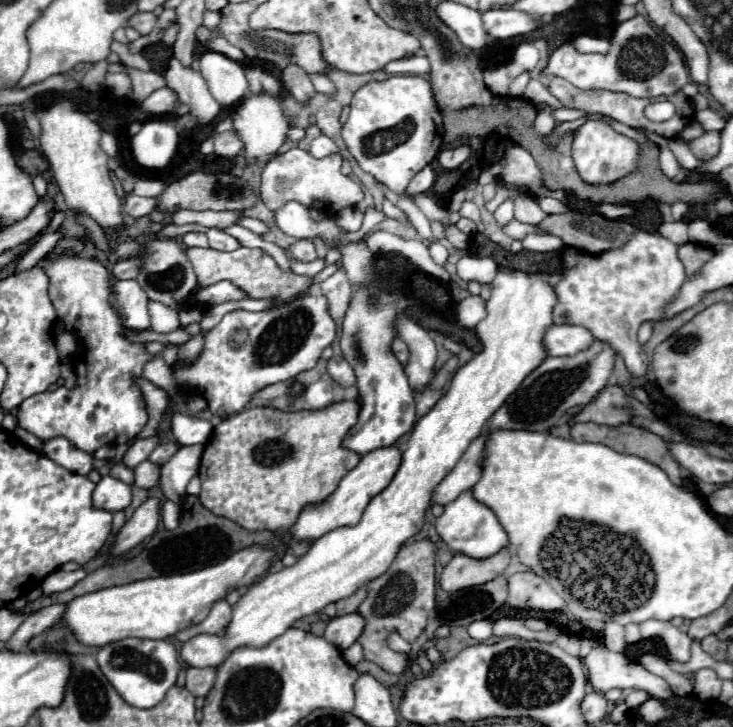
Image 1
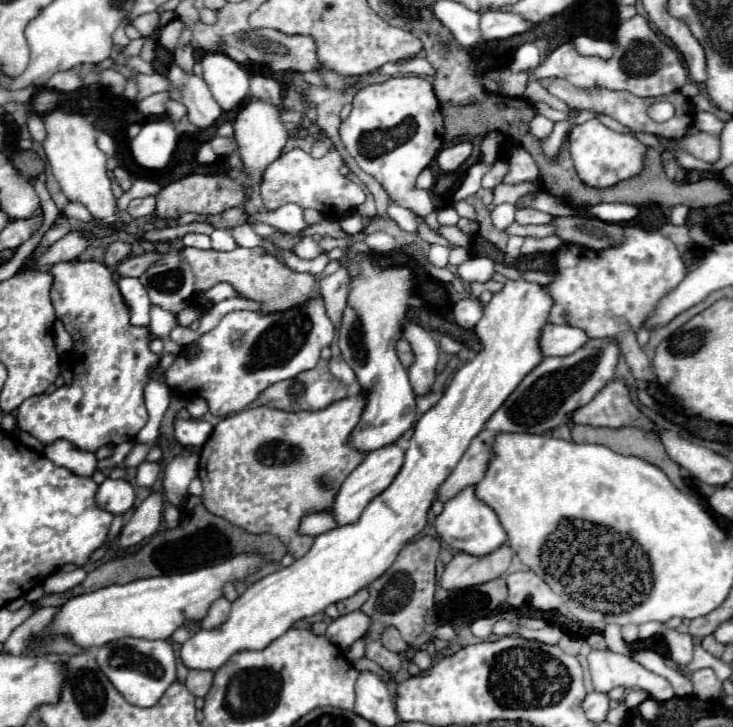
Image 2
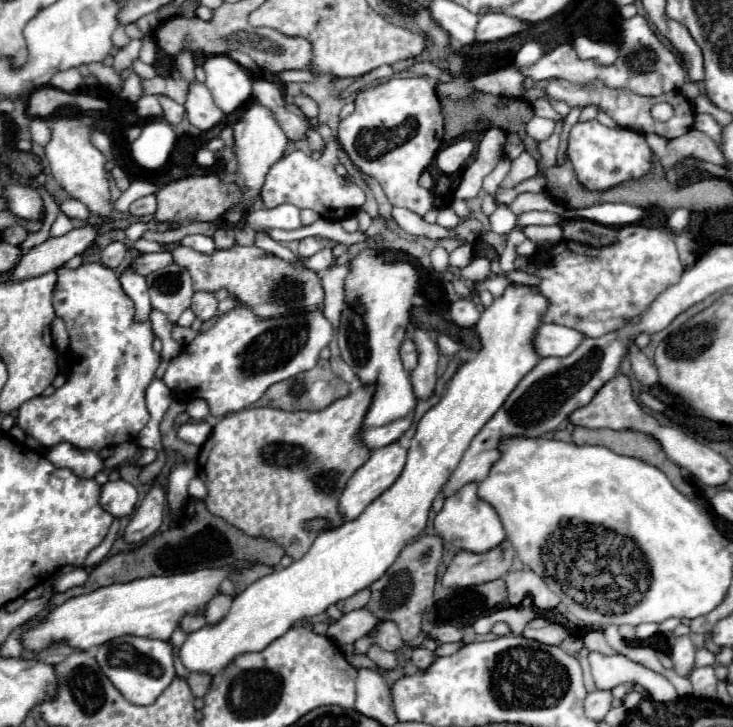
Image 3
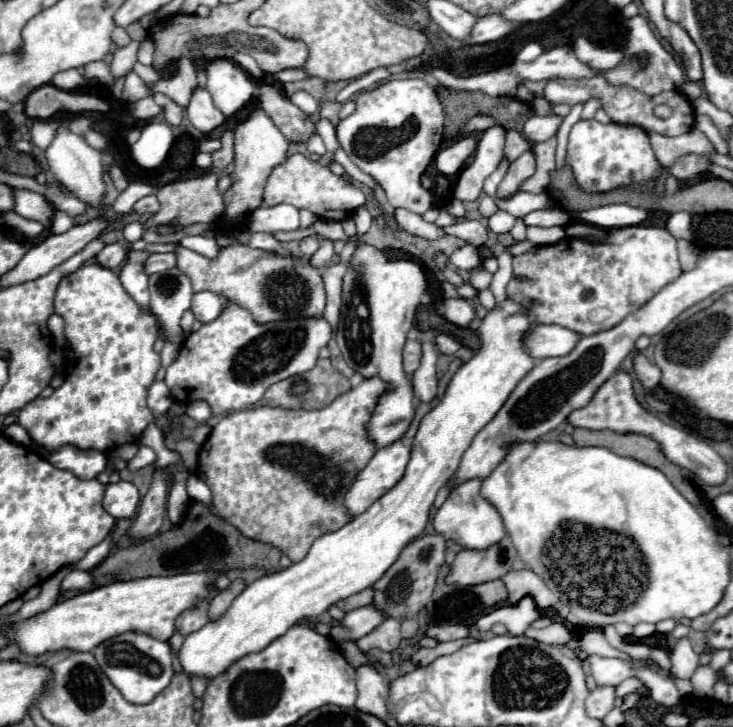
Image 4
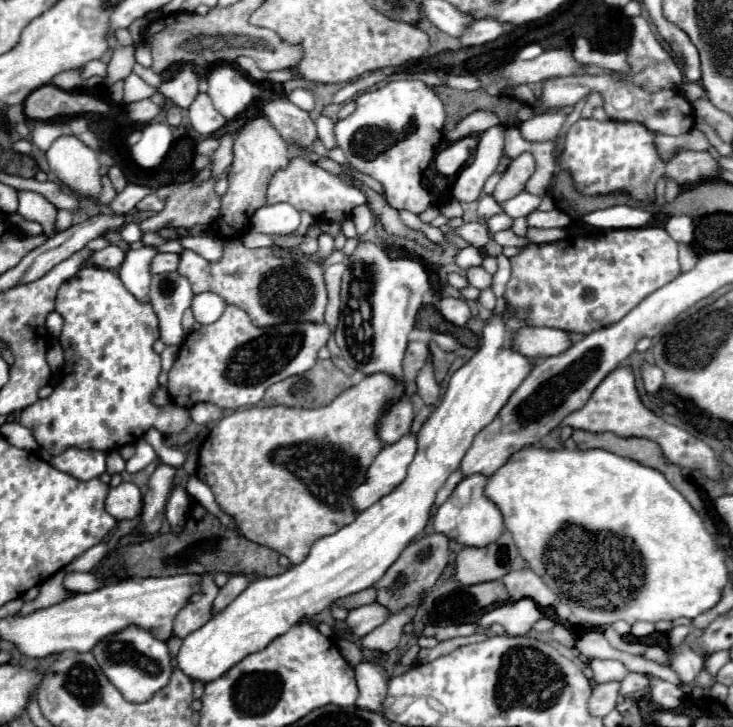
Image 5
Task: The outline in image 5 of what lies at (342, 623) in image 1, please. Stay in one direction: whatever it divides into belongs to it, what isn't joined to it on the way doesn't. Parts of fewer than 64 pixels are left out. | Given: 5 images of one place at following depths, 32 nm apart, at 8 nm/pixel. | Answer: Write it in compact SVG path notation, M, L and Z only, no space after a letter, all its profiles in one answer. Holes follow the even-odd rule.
M372 602L372 604L366 604L366 606L350 610L350 614L346 618L346 624L348 624L348 628L350 628L352 634L366 636L376 626L384 624L384 620L388 616L390 616L390 610L386 606L382 606L378 602Z

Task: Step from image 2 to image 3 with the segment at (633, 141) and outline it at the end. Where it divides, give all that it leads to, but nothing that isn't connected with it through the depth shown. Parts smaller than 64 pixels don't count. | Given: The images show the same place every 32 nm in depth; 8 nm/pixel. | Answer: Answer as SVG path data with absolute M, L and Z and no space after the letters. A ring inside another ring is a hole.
M596 120L578 122L572 126L568 142L568 160L580 184L586 190L608 190L618 184L640 180L652 170L652 150L638 130L632 128L608 128Z

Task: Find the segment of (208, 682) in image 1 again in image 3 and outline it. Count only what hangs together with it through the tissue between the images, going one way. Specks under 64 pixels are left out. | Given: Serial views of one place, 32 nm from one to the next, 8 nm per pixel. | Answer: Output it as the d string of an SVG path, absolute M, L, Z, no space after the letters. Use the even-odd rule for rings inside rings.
M188 674L188 684L190 684L190 690L194 696L204 696L204 692L208 690L210 686L210 676L208 674Z

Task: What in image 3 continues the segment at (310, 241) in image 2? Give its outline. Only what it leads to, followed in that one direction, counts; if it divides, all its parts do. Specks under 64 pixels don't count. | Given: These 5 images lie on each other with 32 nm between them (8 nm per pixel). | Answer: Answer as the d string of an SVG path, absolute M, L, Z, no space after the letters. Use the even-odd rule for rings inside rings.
M304 238L304 240L300 240L298 252L300 252L302 258L310 258L310 256L316 254L322 246L324 246L324 240L318 240L318 238Z

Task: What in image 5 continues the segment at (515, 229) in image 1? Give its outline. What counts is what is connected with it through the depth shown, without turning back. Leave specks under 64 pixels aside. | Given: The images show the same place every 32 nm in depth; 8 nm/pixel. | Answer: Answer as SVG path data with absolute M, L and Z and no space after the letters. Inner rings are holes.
M528 228L530 242L536 244L550 244L550 242L558 242L562 238L566 238L566 230L562 228L548 228L548 230L540 230L540 228Z

